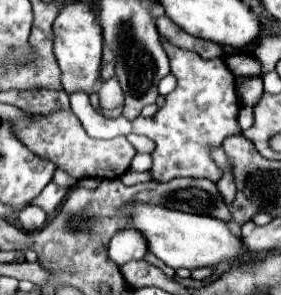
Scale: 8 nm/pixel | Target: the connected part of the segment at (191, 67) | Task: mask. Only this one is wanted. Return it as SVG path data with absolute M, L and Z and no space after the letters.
M162 38L162 48L166 50L172 66L172 76L176 76L178 84L176 88L166 96L164 106L152 116L152 118L136 118L134 122L120 118L106 118L98 114L88 100L86 92L72 92L70 94L70 106L72 112L82 122L84 130L92 138L108 140L108 136L118 134L142 134L156 142L156 150L152 152L154 164L152 174L158 182L170 182L178 176L188 178L208 178L212 182L218 182L222 176L222 170L216 166L216 162L210 156L210 150L220 148L222 142L228 136L240 134L242 128L238 124L238 96L236 96L236 84L234 74L228 70L226 62L222 58L204 60L196 52L178 48L170 44L166 38Z

